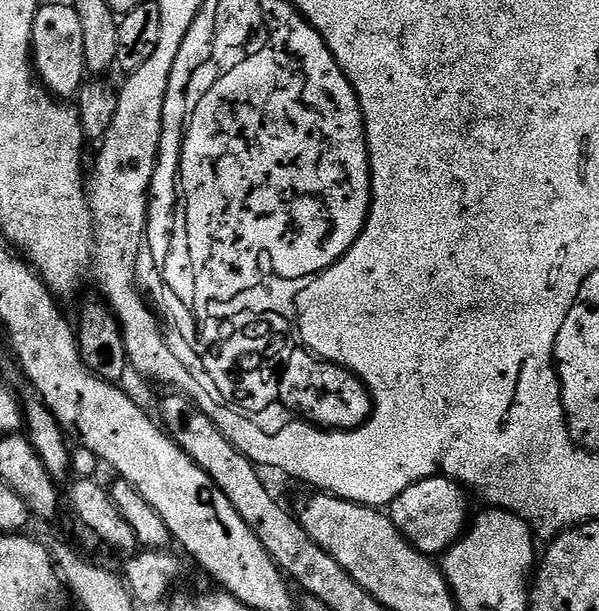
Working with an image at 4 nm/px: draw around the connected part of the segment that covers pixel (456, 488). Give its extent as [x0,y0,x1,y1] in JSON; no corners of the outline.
[394,477,470,555]

